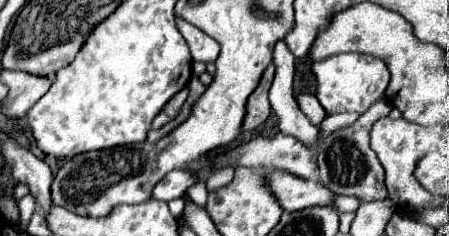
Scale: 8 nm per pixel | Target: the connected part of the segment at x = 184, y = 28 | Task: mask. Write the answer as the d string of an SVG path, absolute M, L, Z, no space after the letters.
M176 17L176 25L178 25L178 31L184 35L194 61L202 61L202 63L216 61L216 57L218 57L218 43L212 37L208 37L206 33L202 33L198 27L190 25L182 17Z

